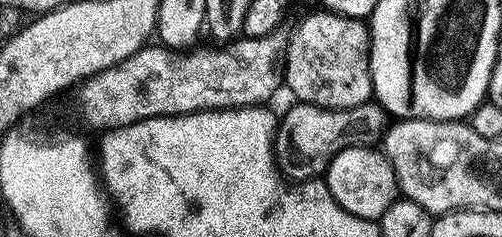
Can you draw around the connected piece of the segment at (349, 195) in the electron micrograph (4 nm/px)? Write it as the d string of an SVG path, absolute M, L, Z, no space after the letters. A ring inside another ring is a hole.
M366 146L349 147L346 151L338 152L329 160L324 182L335 201L348 209L348 213L378 221L395 206L394 198L398 193L400 195L400 176L394 164L381 150L373 151Z

